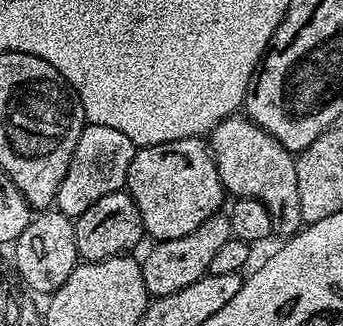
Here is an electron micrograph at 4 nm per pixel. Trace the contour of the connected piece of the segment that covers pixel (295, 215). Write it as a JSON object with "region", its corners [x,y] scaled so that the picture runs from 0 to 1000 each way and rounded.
{"region":[[[679,350],[618,396],[612,463],[644,546],[676,540],[671,589],[679,604],[741,607],[764,620],[764,632],[787,644],[802,709],[819,712],[819,727],[837,730],[875,709],[886,672],[869,632],[863,479],[822,448],[810,423],[755,393],[720,353]]]}

